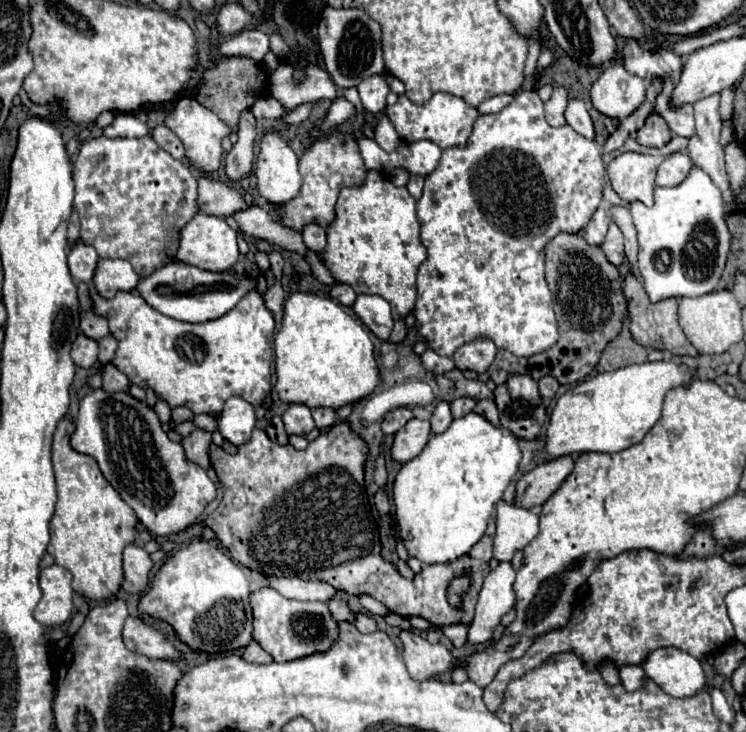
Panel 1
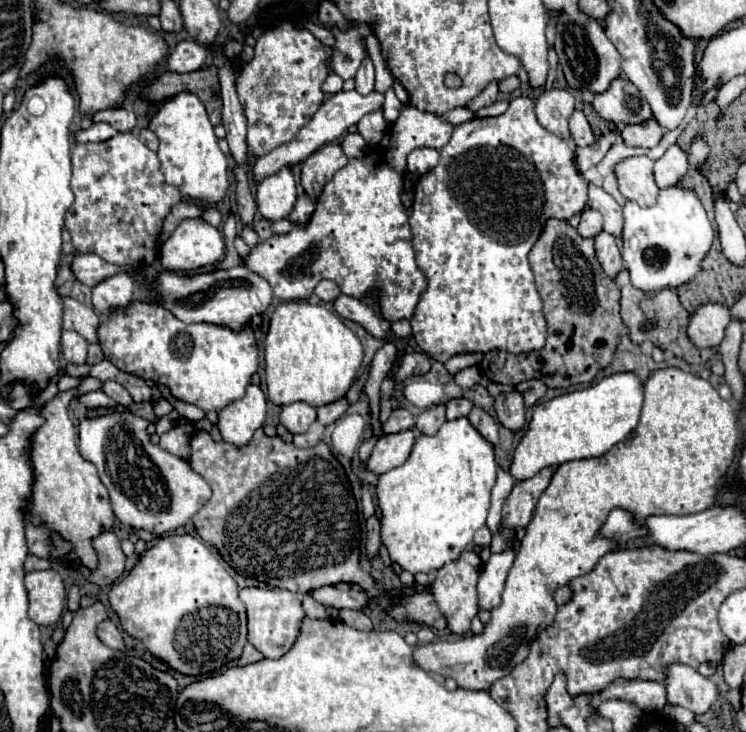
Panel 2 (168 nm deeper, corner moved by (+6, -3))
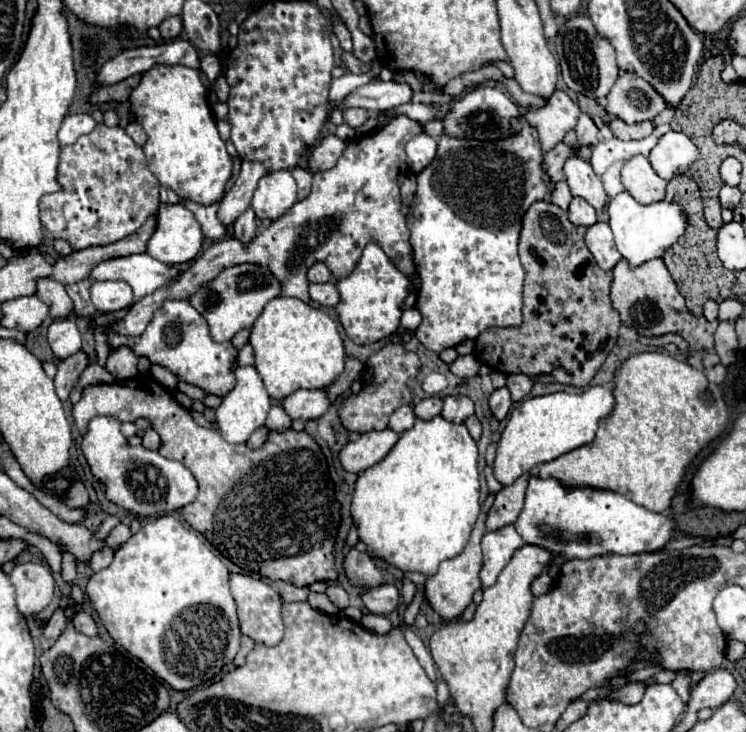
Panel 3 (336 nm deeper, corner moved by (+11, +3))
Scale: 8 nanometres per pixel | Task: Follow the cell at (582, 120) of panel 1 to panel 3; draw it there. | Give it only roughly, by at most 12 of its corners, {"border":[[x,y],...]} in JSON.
{"border":[[589,115],[579,117],[575,131],[581,145],[595,147],[597,125]]}

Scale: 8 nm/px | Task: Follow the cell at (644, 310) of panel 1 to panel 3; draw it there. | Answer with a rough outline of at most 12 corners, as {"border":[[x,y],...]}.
{"border":[[659,257],[613,267],[611,301],[637,335],[713,347],[719,321],[687,311]]}

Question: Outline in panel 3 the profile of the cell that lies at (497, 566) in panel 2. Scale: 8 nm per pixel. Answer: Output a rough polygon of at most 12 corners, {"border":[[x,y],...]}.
{"border":[[513,525],[485,533],[483,589],[525,543]]}

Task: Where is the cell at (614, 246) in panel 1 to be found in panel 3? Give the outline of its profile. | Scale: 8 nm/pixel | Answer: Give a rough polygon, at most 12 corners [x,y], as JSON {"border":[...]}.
{"border":[[607,223],[587,227],[585,241],[595,263],[611,271],[621,259]]}

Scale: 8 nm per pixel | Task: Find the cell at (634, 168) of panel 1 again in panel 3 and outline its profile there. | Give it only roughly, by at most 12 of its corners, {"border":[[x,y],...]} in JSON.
{"border":[[635,155],[621,179],[641,205],[665,199],[667,181],[649,159]]}

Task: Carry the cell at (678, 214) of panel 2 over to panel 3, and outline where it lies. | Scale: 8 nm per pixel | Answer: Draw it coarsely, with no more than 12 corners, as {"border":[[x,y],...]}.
{"border":[[607,203],[615,245],[631,267],[685,233],[677,203]]}

